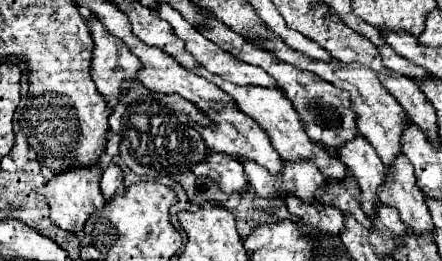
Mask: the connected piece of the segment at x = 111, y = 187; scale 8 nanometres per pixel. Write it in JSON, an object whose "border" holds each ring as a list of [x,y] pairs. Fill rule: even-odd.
{"border":[[[110,163],[110,165],[104,169],[100,187],[102,187],[102,195],[106,197],[106,201],[110,201],[112,195],[118,193],[118,189],[122,187],[122,179],[124,179],[124,175],[122,175],[122,169],[120,169],[118,165]]]}

